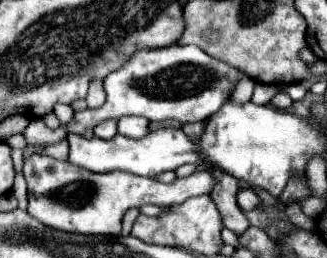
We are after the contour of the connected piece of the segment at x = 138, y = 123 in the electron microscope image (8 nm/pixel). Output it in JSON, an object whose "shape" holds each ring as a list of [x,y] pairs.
{"shape":[[[121,117],[117,121],[117,131],[121,135],[141,139],[145,133],[149,133],[149,121],[145,117]]]}

